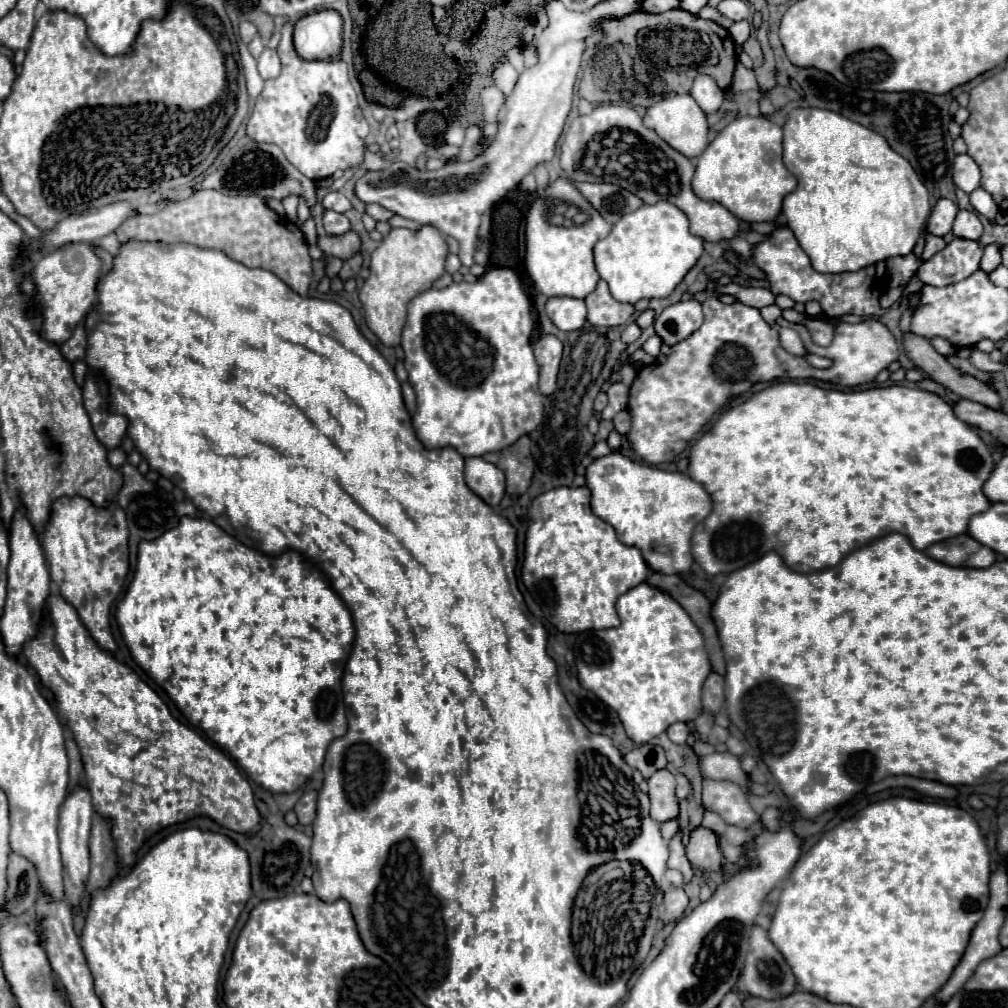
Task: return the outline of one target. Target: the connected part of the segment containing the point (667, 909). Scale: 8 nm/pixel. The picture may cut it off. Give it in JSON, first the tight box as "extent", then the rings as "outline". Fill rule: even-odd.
{"extent":[662,887,690,923],"outline":[[[668,887],[664,893],[664,911],[662,911],[662,923],[676,923],[686,907],[688,907],[690,899],[686,895],[686,891],[682,887]]]}

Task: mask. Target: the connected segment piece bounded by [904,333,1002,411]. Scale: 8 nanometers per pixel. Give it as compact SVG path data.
M906 333L904 347L906 347L908 359L912 359L916 367L924 369L936 383L944 385L952 393L960 395L962 399L982 403L994 411L1002 411L1000 397L994 389L990 389L984 381L980 381L972 375L966 375L966 373L958 371L954 365L950 365L950 361L946 357L936 353L936 349L932 347L932 343L926 337Z

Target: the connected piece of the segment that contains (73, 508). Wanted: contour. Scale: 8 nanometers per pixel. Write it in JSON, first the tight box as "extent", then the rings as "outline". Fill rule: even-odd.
{"extent":[42,497,128,653],"outline":[[[62,497],[52,507],[50,521],[42,533],[42,547],[60,595],[74,605],[92,639],[104,651],[116,653],[110,633],[110,607],[128,573],[128,525],[124,511],[116,503],[108,509],[96,509],[86,499]]]}

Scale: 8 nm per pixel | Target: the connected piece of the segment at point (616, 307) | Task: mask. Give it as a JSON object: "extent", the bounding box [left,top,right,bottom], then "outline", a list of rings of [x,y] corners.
{"extent":[584,281,634,327],"outline":[[[598,281],[596,289],[584,299],[588,309],[588,323],[598,327],[616,327],[620,323],[626,323],[634,315],[634,307],[628,303],[616,301],[608,285],[604,281]]]}

